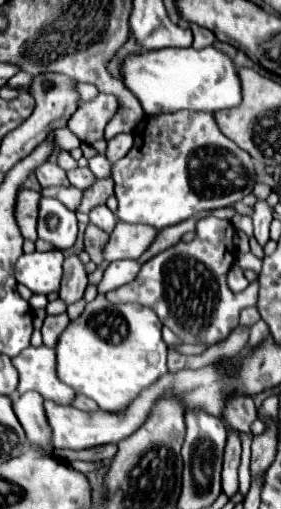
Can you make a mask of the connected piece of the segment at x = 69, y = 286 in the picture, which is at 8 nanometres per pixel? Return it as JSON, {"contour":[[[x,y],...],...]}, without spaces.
{"contour":[[[71,254],[65,258],[63,262],[63,282],[61,282],[61,290],[59,296],[71,304],[77,302],[87,286],[87,272],[85,272],[85,264],[79,260],[77,254]]]}

